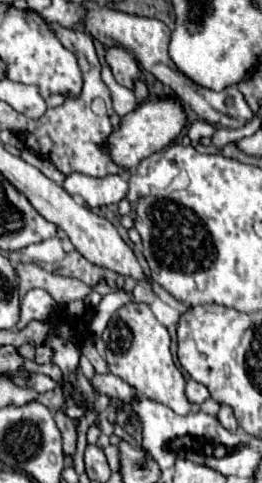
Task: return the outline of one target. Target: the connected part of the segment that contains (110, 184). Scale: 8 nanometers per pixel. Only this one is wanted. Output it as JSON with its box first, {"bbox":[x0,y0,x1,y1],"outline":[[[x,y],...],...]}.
{"bbox":[64,173,128,207],"outline":[[[72,173],[64,181],[64,189],[68,193],[80,195],[90,207],[102,207],[120,203],[126,197],[128,183],[120,175],[108,175],[104,179],[96,179],[82,173]]]}

